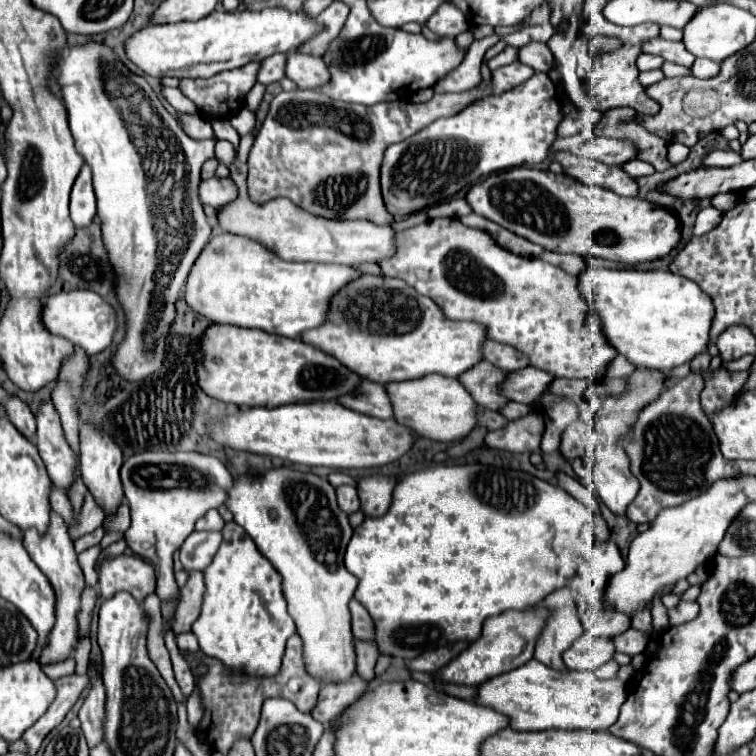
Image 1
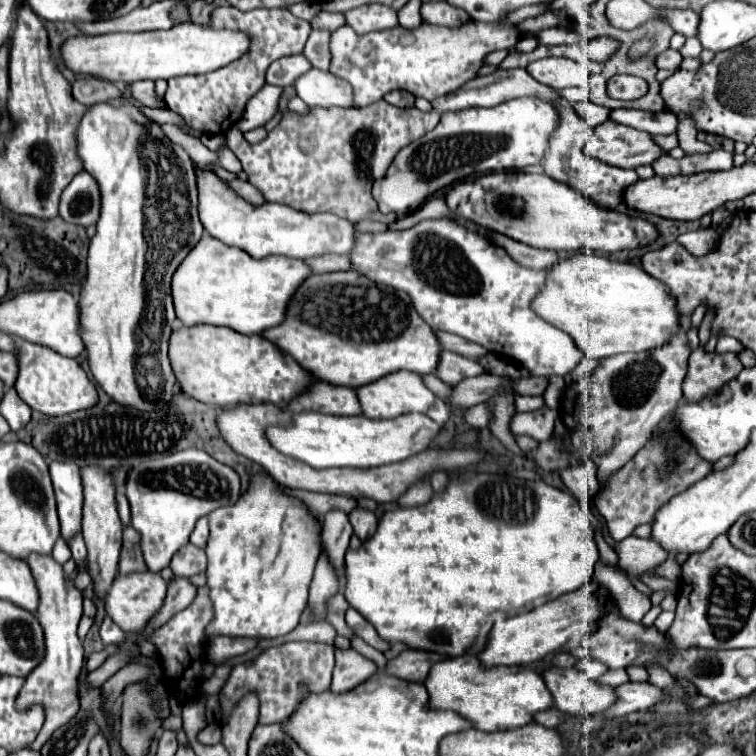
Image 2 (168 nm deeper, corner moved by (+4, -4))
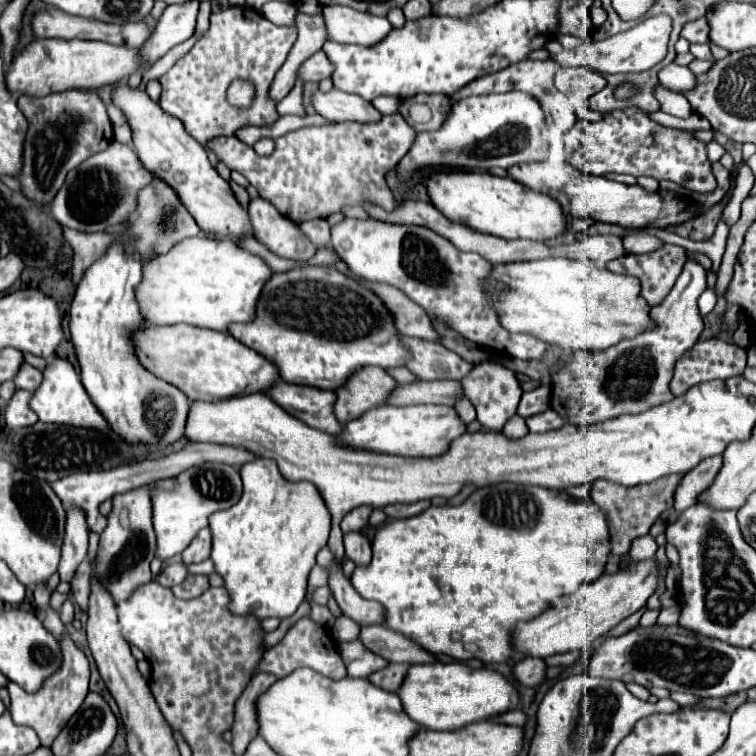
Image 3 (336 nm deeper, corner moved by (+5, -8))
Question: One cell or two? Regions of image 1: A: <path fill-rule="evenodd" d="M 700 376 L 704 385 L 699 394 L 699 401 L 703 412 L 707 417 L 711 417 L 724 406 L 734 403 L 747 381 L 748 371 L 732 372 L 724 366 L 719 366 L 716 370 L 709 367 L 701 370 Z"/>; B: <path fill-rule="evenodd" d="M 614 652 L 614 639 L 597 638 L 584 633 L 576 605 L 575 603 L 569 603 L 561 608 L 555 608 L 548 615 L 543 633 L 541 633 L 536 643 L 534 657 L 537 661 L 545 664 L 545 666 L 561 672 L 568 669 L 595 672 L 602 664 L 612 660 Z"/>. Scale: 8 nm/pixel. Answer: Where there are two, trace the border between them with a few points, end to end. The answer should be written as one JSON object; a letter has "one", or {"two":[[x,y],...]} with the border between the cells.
{"A":"one","B":{"two":[[583,633],[561,655],[567,669]]}}

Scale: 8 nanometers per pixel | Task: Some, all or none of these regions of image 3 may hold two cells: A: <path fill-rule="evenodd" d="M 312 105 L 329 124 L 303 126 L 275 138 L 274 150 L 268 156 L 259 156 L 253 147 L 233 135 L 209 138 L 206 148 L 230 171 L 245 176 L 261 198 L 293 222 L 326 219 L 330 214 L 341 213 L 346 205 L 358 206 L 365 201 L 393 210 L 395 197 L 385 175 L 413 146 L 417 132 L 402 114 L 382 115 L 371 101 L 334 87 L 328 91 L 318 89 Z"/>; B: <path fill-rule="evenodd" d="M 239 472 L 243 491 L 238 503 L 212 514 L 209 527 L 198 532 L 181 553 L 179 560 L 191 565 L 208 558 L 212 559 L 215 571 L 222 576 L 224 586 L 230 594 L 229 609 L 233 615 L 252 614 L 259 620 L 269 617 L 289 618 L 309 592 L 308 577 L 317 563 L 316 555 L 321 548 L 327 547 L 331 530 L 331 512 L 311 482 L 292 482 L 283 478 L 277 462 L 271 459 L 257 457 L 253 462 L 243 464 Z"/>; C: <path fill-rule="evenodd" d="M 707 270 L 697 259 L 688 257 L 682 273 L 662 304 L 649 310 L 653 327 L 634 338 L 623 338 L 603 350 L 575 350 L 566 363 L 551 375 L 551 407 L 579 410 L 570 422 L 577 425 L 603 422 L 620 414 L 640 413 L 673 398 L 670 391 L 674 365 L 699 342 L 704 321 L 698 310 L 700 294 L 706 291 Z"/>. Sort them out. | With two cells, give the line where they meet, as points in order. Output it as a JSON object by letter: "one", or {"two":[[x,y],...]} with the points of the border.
{"A":{"two":[[383,115],[375,122],[340,121],[329,123]]},"B":{"two":[[209,526],[211,533],[210,557]]},"C":"one"}

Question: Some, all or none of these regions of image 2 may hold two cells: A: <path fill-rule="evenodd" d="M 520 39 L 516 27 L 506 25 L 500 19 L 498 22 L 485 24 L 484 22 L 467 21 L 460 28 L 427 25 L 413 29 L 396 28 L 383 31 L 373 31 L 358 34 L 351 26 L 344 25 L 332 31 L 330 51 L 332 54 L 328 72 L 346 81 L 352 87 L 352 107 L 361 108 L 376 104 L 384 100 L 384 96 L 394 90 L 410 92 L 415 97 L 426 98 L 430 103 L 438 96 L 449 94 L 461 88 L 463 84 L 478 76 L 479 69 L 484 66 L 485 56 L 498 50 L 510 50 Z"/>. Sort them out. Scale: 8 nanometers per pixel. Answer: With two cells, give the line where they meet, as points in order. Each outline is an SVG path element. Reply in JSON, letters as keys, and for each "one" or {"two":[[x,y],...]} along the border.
{"A":"one"}

